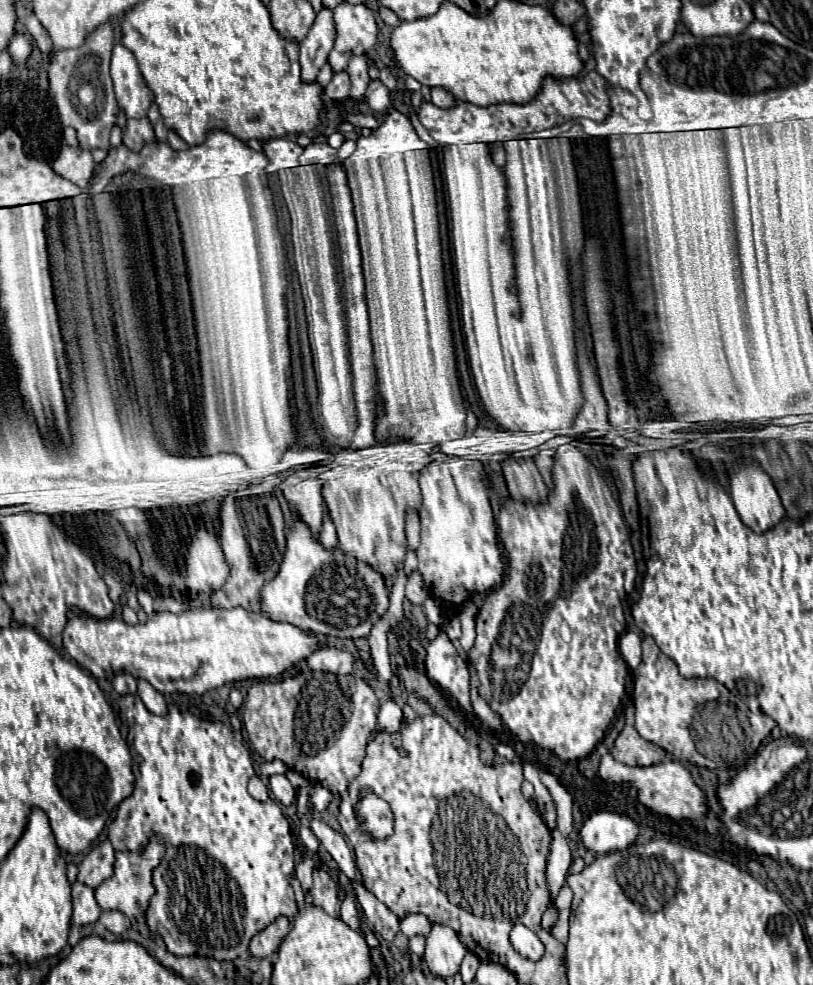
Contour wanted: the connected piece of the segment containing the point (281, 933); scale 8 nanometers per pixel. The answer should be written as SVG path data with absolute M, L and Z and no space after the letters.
M285 916L277 918L271 926L267 926L263 932L257 934L259 950L255 950L255 938L253 938L253 942L251 942L251 946L249 946L251 952L253 952L253 956L257 956L257 958L267 958L267 956L275 954L275 952L279 950L281 942L283 942L283 938L287 936L289 930L291 930L291 920L285 918Z

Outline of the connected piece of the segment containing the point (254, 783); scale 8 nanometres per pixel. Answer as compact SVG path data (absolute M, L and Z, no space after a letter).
M259 776L249 778L249 794L251 794L253 798L257 798L257 800L267 800L269 790L267 790L267 786L261 782Z

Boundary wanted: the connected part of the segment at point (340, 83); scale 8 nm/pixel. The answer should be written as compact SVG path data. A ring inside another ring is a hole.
M345 70L333 74L333 80L325 88L325 96L335 100L335 102L341 102L341 100L349 98L349 76L347 76Z

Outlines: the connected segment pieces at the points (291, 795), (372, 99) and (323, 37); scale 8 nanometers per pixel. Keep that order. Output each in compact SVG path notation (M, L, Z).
M279 774L271 776L269 788L271 788L273 796L275 796L281 804L285 804L285 806L289 806L289 804L295 800L295 788L289 784L289 780L287 780L285 776L279 776Z
M379 80L369 82L365 92L365 102L373 112L385 112L389 106L389 90Z
M321 10L313 28L309 30L307 38L299 44L299 64L301 64L301 78L305 84L313 82L323 64L327 64L327 54L335 40L335 26L333 26L333 12Z

